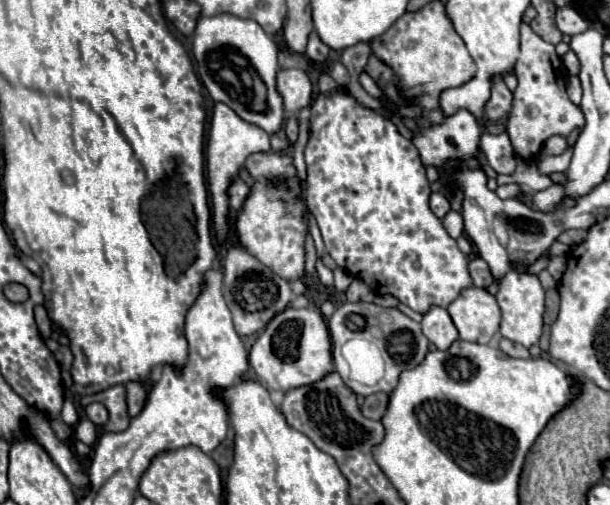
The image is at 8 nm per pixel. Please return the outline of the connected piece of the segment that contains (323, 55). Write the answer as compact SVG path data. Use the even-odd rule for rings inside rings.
M313 33L309 37L309 45L307 45L307 57L315 63L325 63L329 57L329 47L325 47L325 43L321 43L321 39Z

